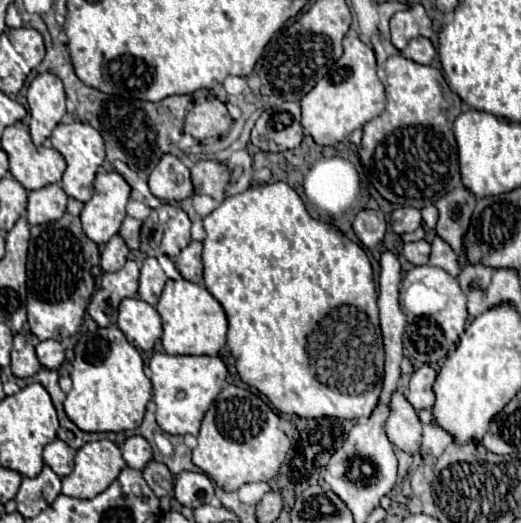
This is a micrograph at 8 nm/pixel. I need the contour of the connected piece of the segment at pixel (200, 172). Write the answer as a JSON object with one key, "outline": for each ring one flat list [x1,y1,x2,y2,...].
{"outline":[[200,160,190,168,194,194,206,194,218,202,226,196,226,184,230,180,230,168,216,160]]}

